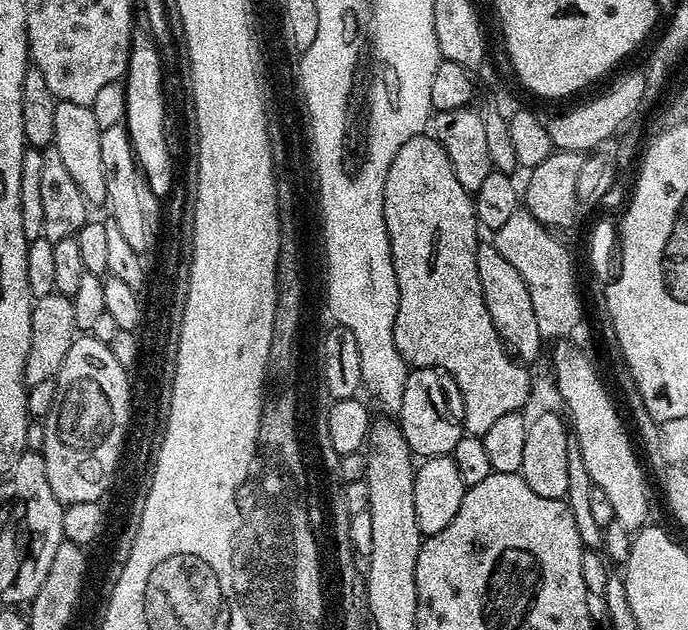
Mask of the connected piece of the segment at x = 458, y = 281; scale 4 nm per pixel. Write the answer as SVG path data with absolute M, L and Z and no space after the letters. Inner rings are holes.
M421 134L410 138L394 154L394 162L390 162L386 174L386 190L384 191L384 217L386 218L386 230L390 238L390 254L394 262L394 274L398 282L398 314L394 318L394 346L398 346L398 354L401 360L412 368L434 368L441 373L452 375L452 380L456 383L456 388L460 391L460 400L464 403L464 416L462 415L462 428L469 436L483 437L486 430L490 430L490 425L496 419L502 418L502 414L520 412L523 404L527 402L528 395L532 392L532 380L528 377L528 372L523 363L517 362L500 340L498 330L494 330L494 322L490 318L490 310L486 310L486 302L482 294L482 282L478 282L478 262L476 261L476 250L478 239L478 225L476 222L476 205L473 197L458 182L454 175L454 166L450 166L450 158L446 158L446 150L437 142L435 135Z

